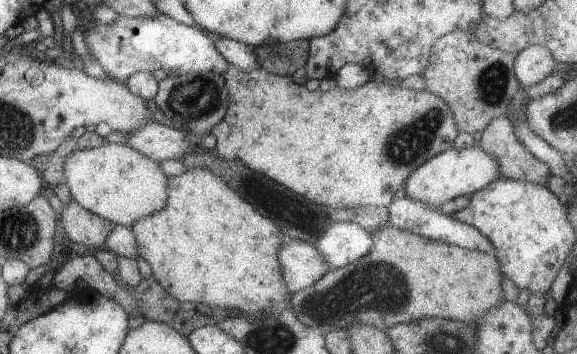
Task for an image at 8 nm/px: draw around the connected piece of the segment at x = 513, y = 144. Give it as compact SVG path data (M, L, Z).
M493 117L477 146L497 161L500 177L545 186L549 167L536 159L514 135L508 117Z

